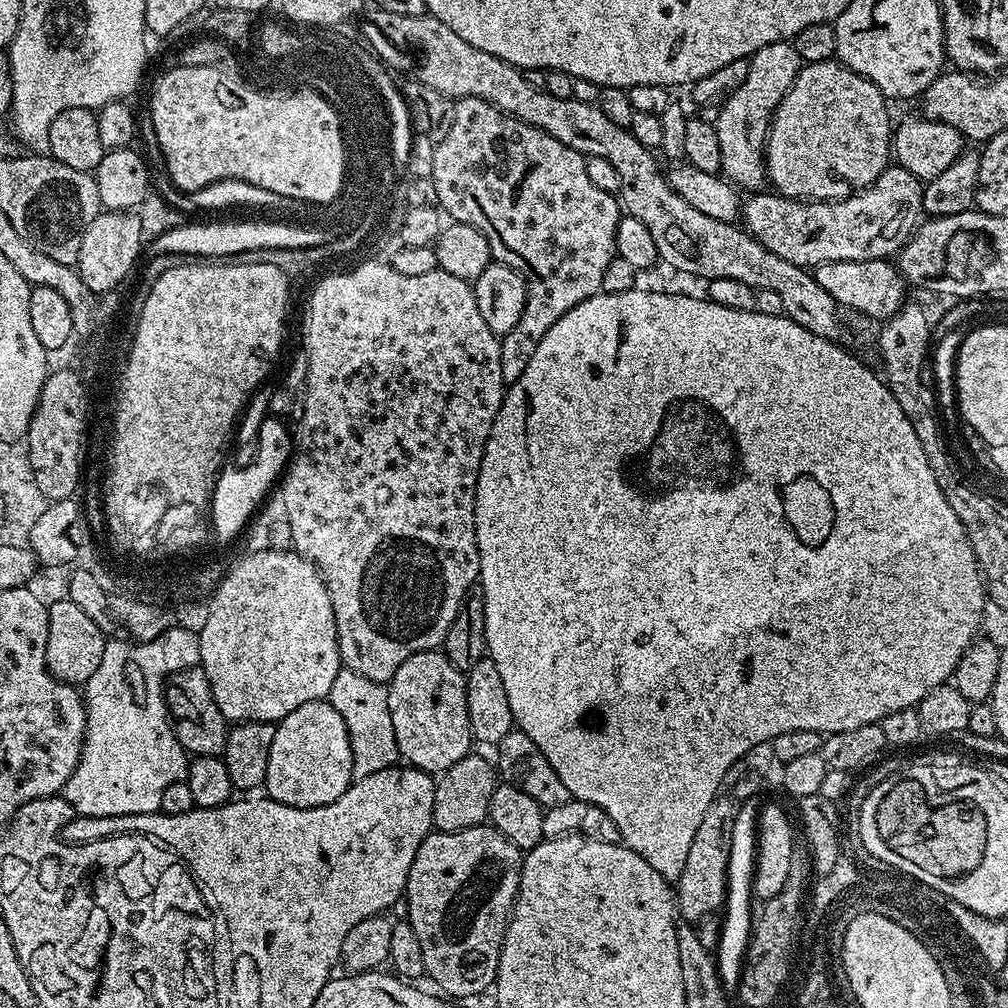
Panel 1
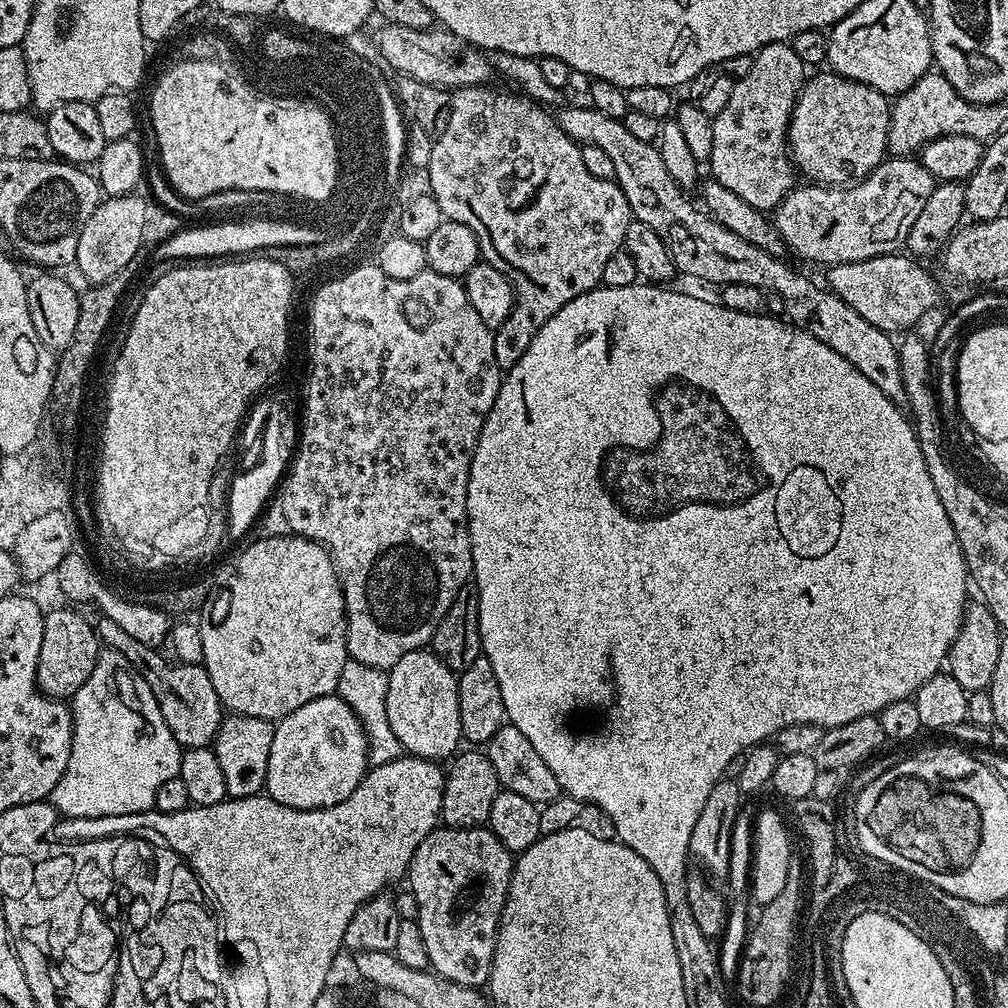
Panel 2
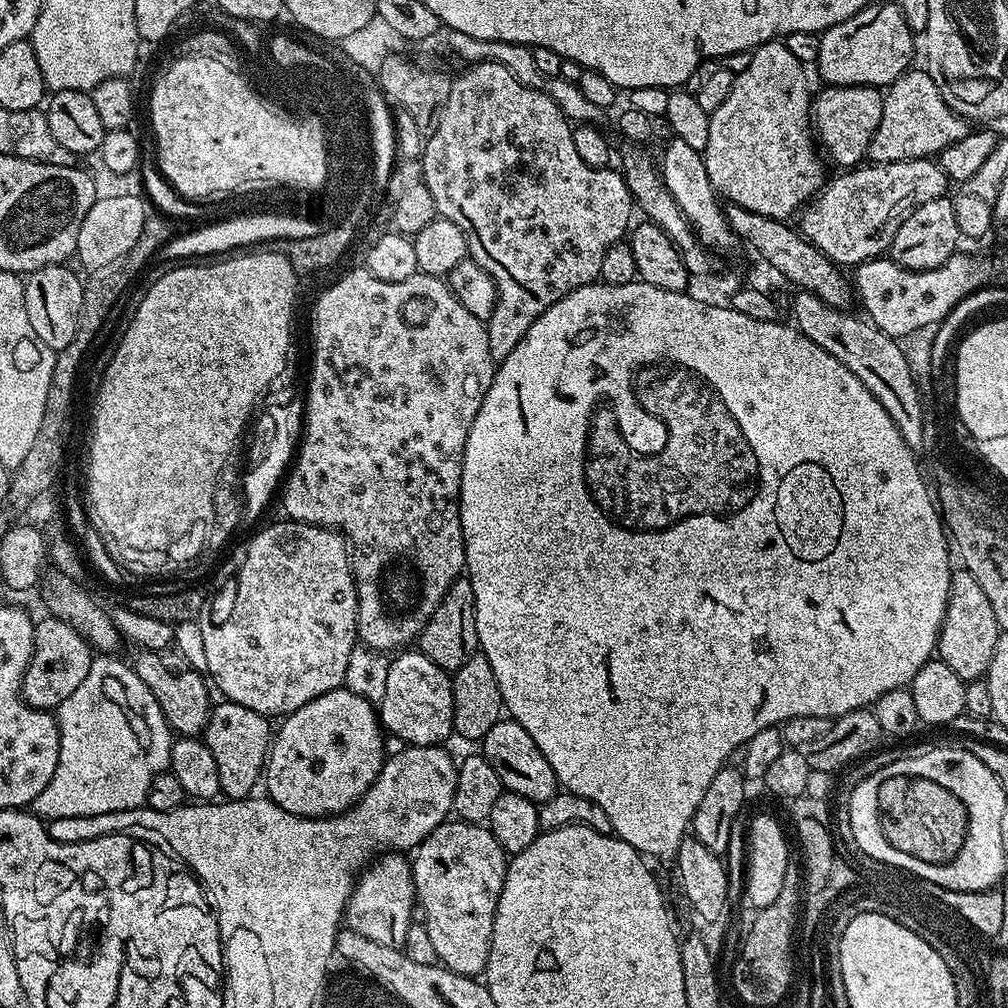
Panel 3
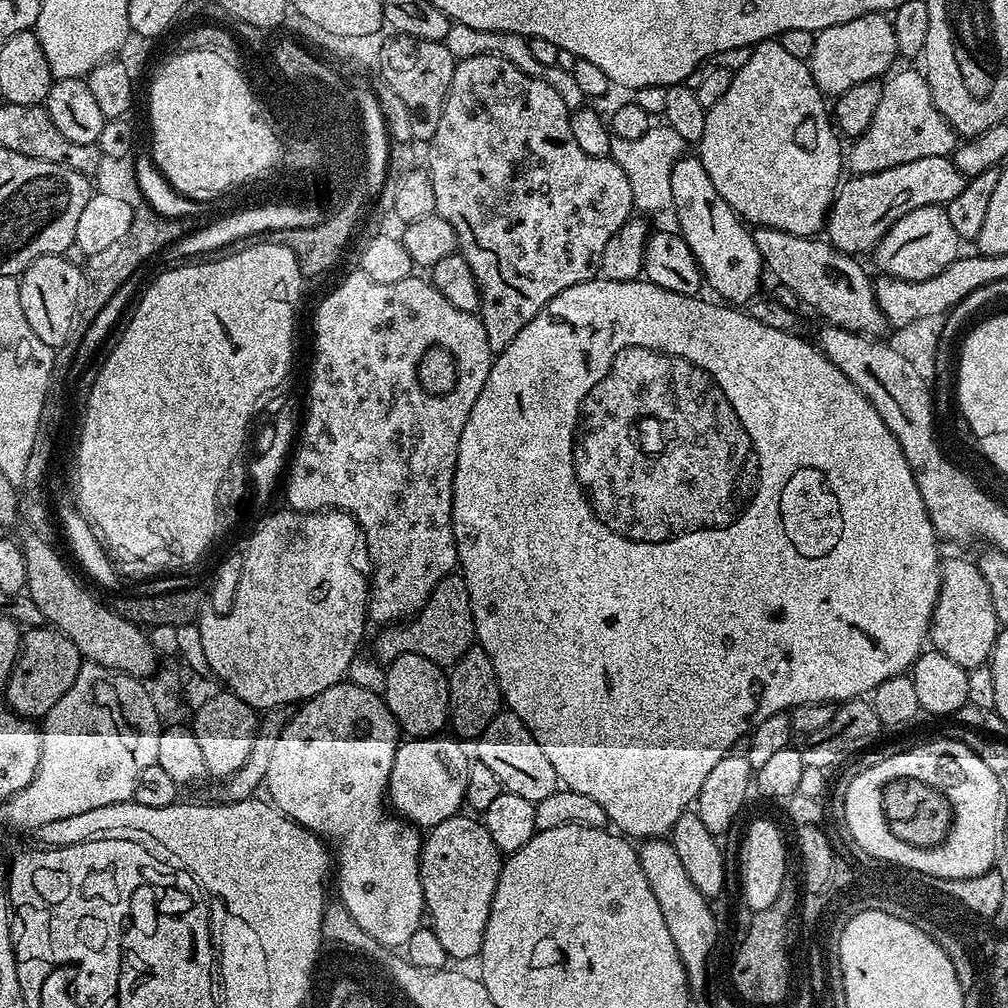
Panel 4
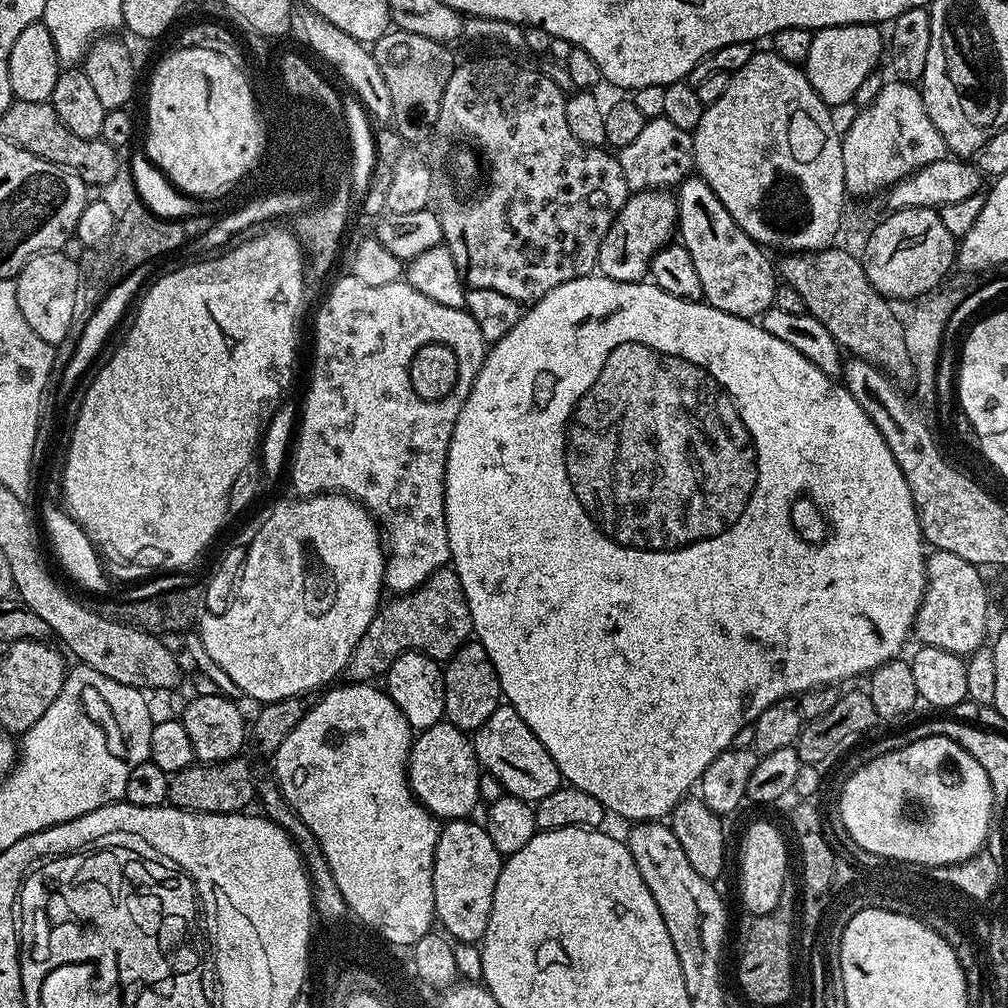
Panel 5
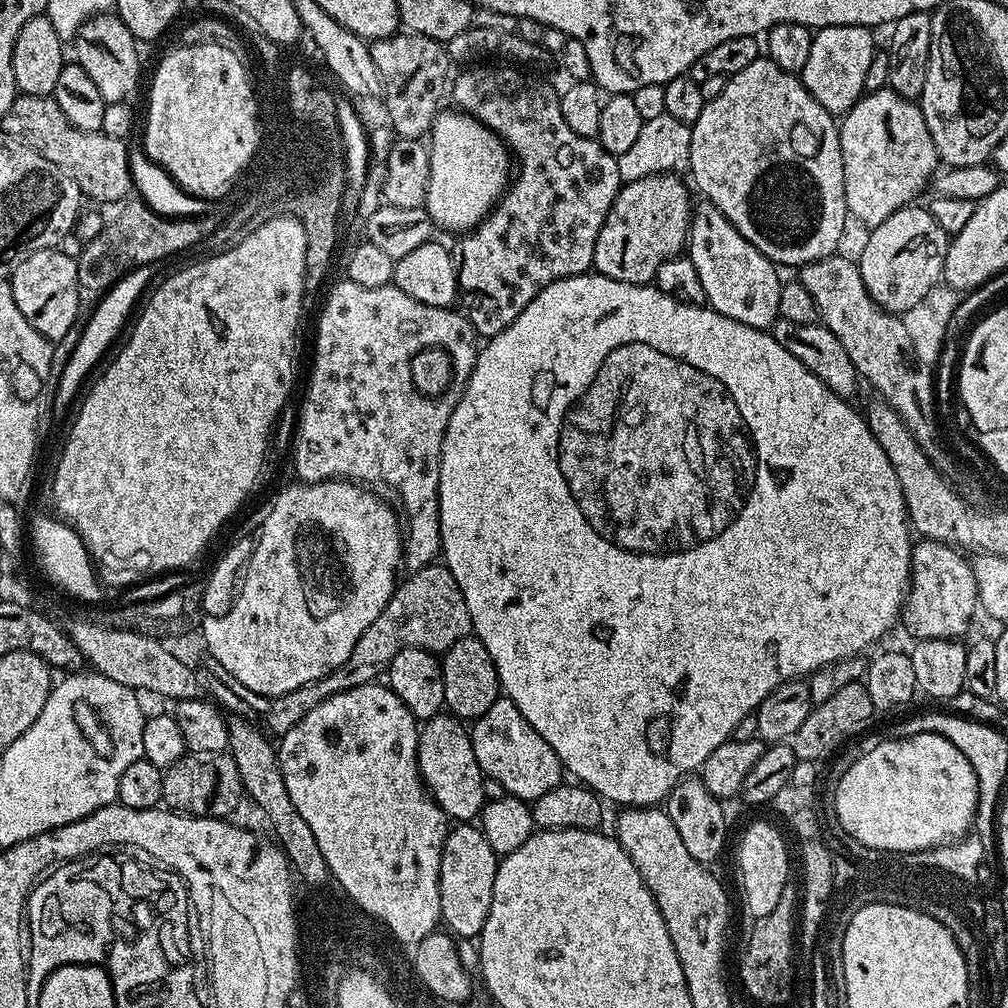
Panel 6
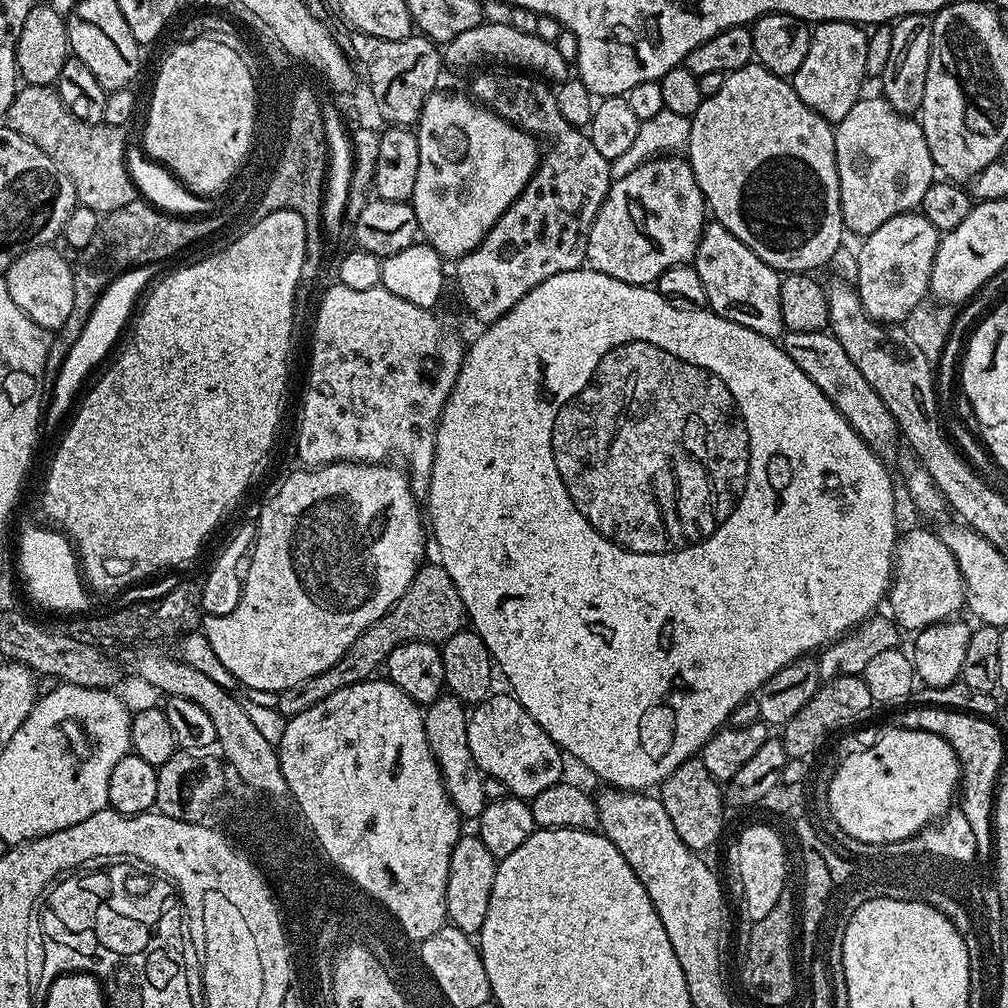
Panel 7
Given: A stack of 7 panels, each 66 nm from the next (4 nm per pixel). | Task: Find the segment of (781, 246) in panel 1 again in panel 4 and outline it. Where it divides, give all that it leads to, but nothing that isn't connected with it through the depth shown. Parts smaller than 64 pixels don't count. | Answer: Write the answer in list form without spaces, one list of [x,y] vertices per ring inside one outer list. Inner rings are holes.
[[[935,156],[902,162],[881,172],[853,175],[848,179],[836,190],[826,221],[826,239],[840,252],[861,254],[871,253],[902,214],[910,214],[910,210],[918,210],[922,206],[946,206],[954,202],[954,198],[962,194],[966,178],[951,158]]]

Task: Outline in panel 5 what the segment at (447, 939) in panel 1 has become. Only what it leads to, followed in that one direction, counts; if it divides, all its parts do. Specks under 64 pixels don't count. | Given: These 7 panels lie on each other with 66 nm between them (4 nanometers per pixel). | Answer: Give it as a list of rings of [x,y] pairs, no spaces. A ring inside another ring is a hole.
[[[465,818],[447,821],[441,827],[432,867],[434,906],[439,927],[453,941],[461,940],[464,944],[473,945],[483,941],[501,863],[500,851],[494,842],[490,842],[490,834],[484,829],[483,823],[476,821],[475,824],[472,818]]]

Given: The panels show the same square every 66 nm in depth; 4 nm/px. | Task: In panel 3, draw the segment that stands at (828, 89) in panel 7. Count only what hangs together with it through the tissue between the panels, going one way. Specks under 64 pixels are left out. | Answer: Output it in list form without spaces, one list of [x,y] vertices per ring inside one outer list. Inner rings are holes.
[[[873,2],[870,6],[860,8],[858,14],[846,18],[846,22],[838,22],[832,28],[825,28],[820,36],[820,49],[815,67],[820,68],[823,83],[828,86],[862,86],[867,84],[873,88],[883,89],[894,83],[904,72],[909,71],[912,60],[912,39],[914,33],[906,24],[899,3],[880,4]]]

